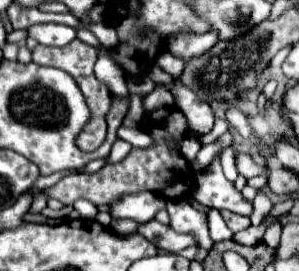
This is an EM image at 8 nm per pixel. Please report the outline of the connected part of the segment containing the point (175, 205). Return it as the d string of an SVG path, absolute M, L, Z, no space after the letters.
M174 199L168 201L168 215L170 215L170 227L178 233L194 233L200 241L200 247L210 249L212 239L208 235L208 221L206 217L196 211L186 199Z

